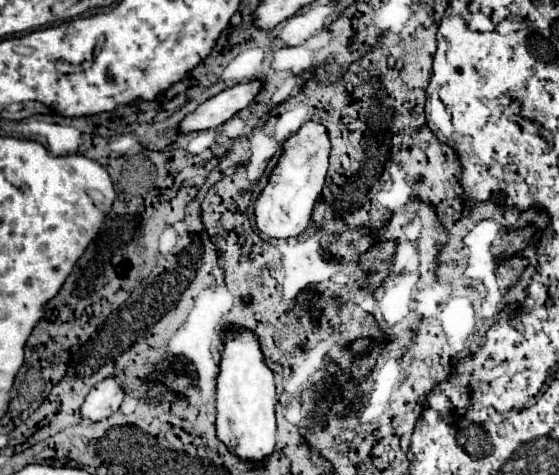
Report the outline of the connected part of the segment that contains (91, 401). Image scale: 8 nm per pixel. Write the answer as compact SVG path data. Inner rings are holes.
M107 378L91 388L79 412L83 420L101 422L119 410L119 404L123 402L123 398L125 398L125 392L123 388L119 388L119 382L115 378Z

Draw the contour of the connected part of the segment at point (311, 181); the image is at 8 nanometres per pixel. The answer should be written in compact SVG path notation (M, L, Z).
M317 120L305 122L293 136L285 140L283 154L273 172L269 174L267 186L261 190L261 194L253 204L255 224L259 232L271 238L291 238L299 236L307 228L313 204L325 184L329 168L329 152L331 152L331 140L327 128Z

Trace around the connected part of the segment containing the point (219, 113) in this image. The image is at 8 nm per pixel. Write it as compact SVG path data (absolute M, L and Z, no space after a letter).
M255 80L255 82L247 82L247 84L237 84L233 88L219 92L217 96L199 104L195 112L187 114L179 122L177 132L179 134L191 134L197 130L217 128L217 126L225 124L239 110L247 108L251 104L251 100L259 94L259 90L261 90L261 82Z

